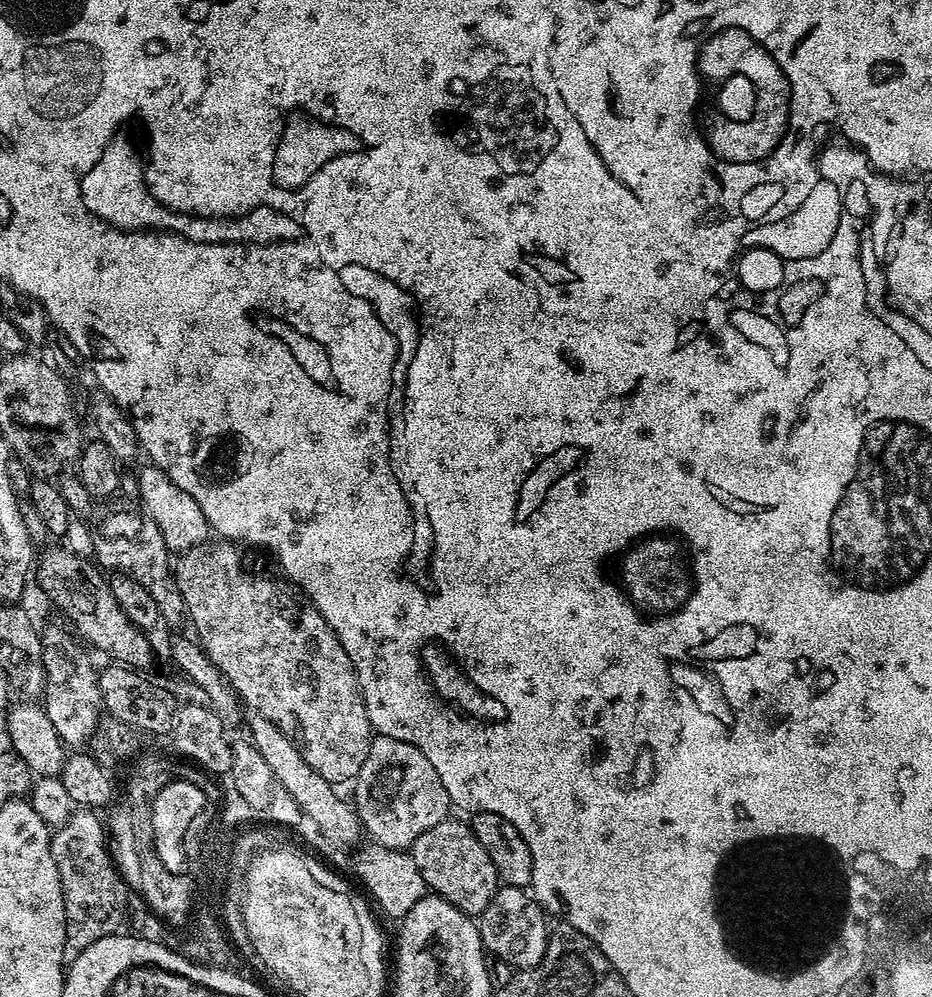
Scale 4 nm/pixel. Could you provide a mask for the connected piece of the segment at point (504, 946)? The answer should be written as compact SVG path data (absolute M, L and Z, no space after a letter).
M497 887L494 898L490 898L490 906L480 913L478 927L480 940L484 943L485 953L489 957L497 956L512 970L533 968L542 962L542 954L546 954L550 927L546 921L546 913L525 889Z

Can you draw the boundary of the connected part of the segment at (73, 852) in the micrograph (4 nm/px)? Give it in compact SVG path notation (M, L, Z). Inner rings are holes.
M92 810L73 811L66 823L59 825L52 832L52 853L62 882L64 909L66 910L64 959L68 962L76 960L78 954L82 954L82 950L86 950L94 942L113 935L123 925L124 914L130 904L130 899L128 900L130 889L124 883L124 877L121 876L119 868L114 863L114 856L110 851L110 840L106 835L105 821L101 817L99 820L95 814L97 813Z

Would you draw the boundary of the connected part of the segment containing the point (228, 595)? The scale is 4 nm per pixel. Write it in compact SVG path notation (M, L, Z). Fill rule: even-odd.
M223 538L217 539L215 542L217 544L205 542L198 545L197 548L179 553L177 560L180 561L177 564L175 561L174 564L176 585L184 599L184 611L190 624L192 620L193 626L196 627L195 639L204 647L204 653L212 659L214 666L218 666L218 670L231 685L232 691L236 693L237 697L247 707L258 710L258 714L266 714L266 718L270 718L270 722L274 722L274 726L278 726L282 730L282 734L286 734L292 739L294 746L298 746L302 758L306 758L306 762L310 762L310 766L314 766L314 770L318 770L318 774L322 774L322 778L326 778L334 786L341 786L340 784L346 783L347 780L348 783L355 781L356 776L362 770L362 762L366 762L366 754L370 754L374 733L370 718L366 714L362 690L356 677L356 667L350 662L346 650L342 650L342 642L338 642L336 631L328 625L326 618L322 618L322 614L314 607L311 599L301 592L291 580L280 574L275 576L268 569L268 564L259 556L259 554L261 555L259 551Z

